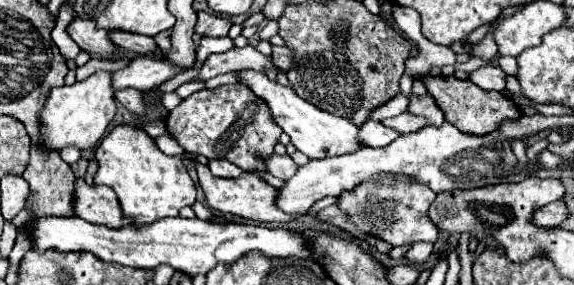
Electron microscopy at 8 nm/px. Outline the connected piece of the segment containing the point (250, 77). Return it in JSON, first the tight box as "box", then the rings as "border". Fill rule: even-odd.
{"box":[236,71,362,159],"border":[[[238,71],[236,75],[238,75],[238,81],[242,85],[246,85],[252,93],[256,93],[256,97],[266,101],[266,105],[270,107],[274,123],[280,125],[284,129],[284,133],[288,133],[292,145],[298,151],[302,151],[304,155],[308,155],[310,159],[336,157],[336,155],[344,155],[344,153],[350,153],[350,151],[356,151],[362,147],[356,139],[358,127],[352,121],[348,121],[344,117],[336,117],[328,111],[322,111],[322,109],[314,107],[312,103],[306,103],[290,87],[280,85],[276,81],[270,81],[260,71]]]}

